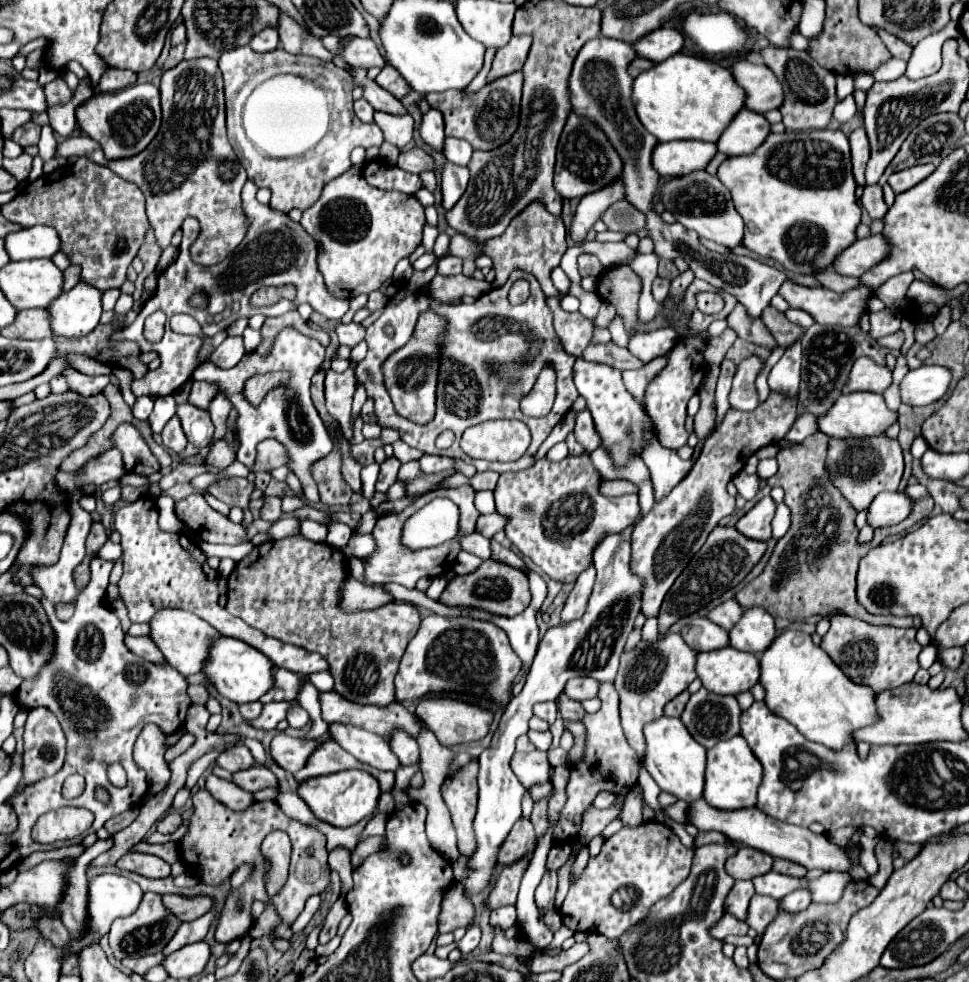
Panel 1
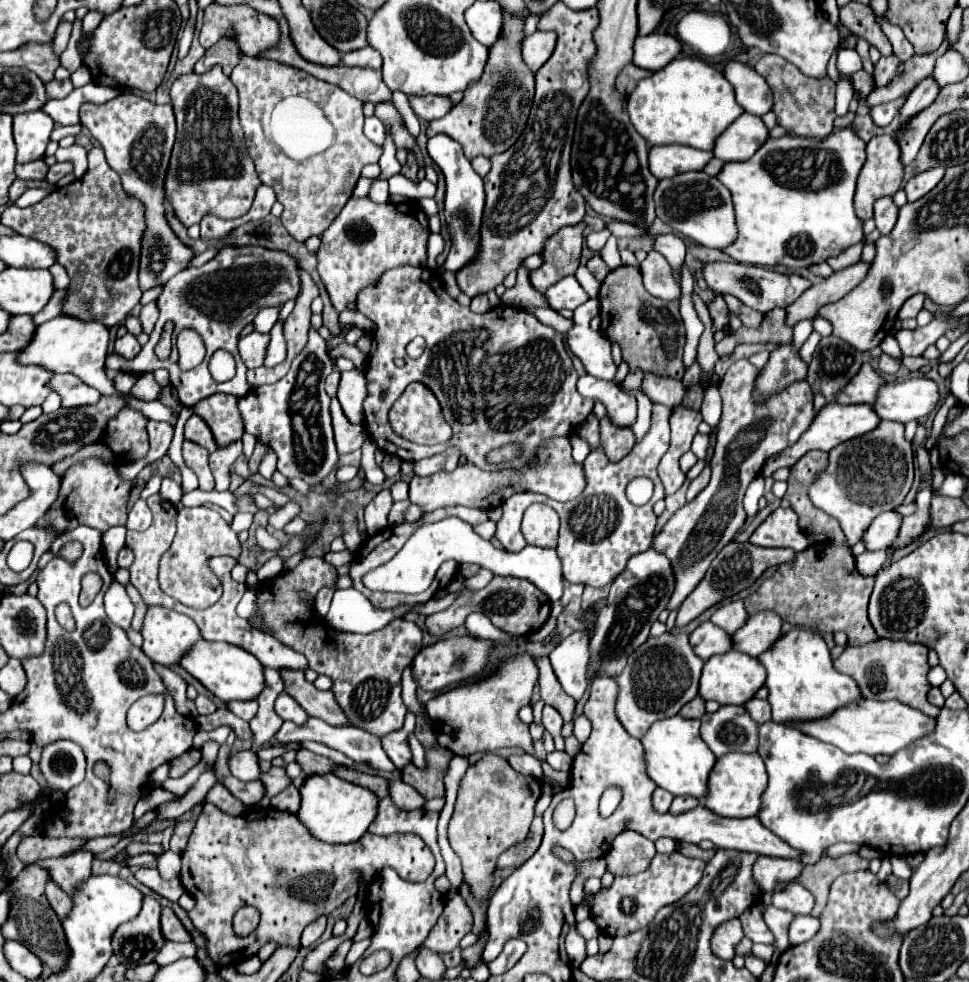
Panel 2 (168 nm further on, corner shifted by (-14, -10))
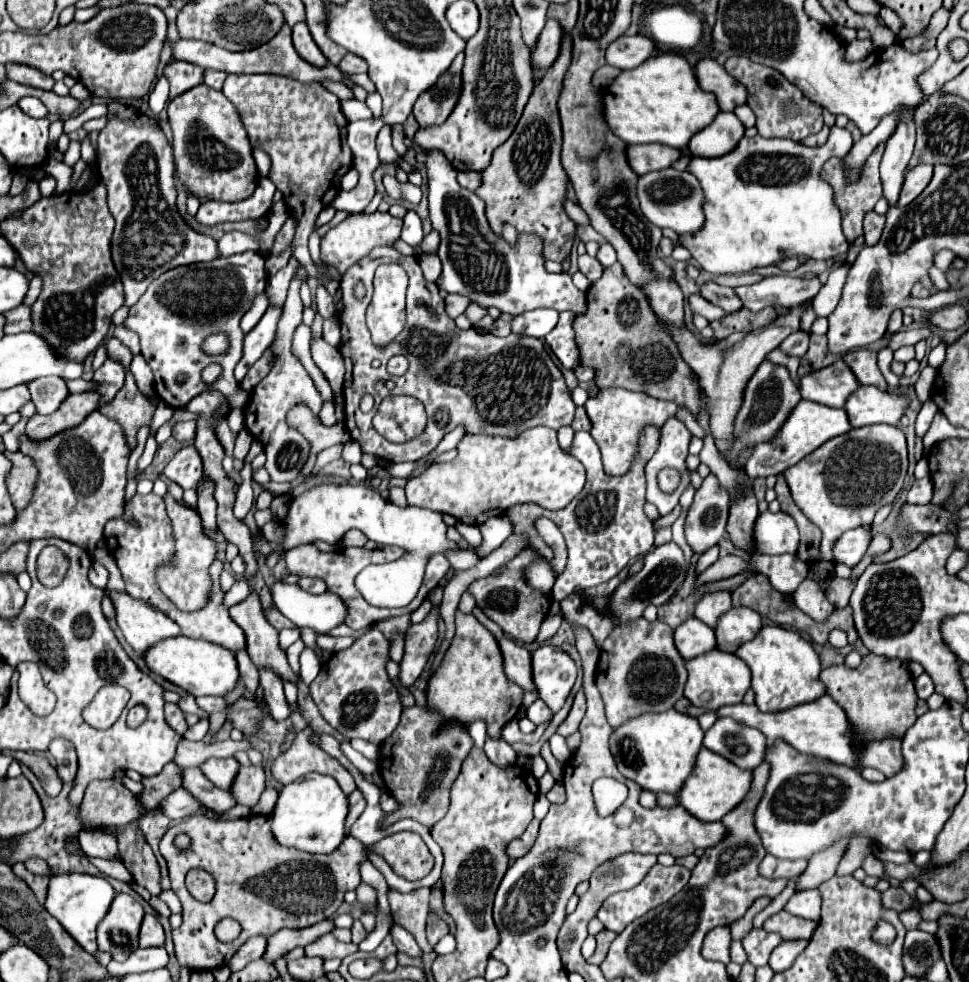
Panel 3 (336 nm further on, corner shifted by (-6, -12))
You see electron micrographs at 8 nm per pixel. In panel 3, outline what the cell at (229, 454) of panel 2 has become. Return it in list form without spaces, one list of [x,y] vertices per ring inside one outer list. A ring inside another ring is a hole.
[[[208,478],[202,482],[202,494],[198,496],[198,512],[202,518],[202,526],[206,530],[212,530],[216,526],[216,500],[214,500],[214,490],[216,484],[212,484]]]

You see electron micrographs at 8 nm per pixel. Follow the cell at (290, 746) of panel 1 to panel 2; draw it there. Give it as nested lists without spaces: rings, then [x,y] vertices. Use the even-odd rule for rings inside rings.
[[[270,768],[266,774],[260,774],[260,782],[266,786],[266,798],[262,798],[262,802],[258,802],[258,806],[268,806],[270,798],[276,796],[278,792],[282,792],[290,784],[284,768]]]

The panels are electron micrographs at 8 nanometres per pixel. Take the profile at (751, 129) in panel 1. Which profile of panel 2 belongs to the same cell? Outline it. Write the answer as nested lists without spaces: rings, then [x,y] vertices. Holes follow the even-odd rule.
[[[742,114],[734,120],[722,136],[714,140],[714,158],[722,162],[742,162],[754,154],[768,138],[768,128],[754,114]]]

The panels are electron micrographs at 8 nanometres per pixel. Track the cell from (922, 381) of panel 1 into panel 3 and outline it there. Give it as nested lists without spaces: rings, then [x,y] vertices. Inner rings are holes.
[[[860,386],[858,392],[850,396],[844,408],[850,416],[850,424],[858,428],[870,424],[896,426],[900,418],[906,414],[908,406],[910,406],[910,398],[900,392],[880,390],[876,386]]]

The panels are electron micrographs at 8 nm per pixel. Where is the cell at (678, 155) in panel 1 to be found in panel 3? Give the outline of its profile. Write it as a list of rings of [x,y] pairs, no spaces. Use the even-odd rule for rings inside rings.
[[[666,144],[628,146],[628,154],[630,154],[630,166],[634,166],[634,172],[638,172],[640,176],[652,170],[670,168],[676,160],[682,158],[682,150],[670,148]]]

